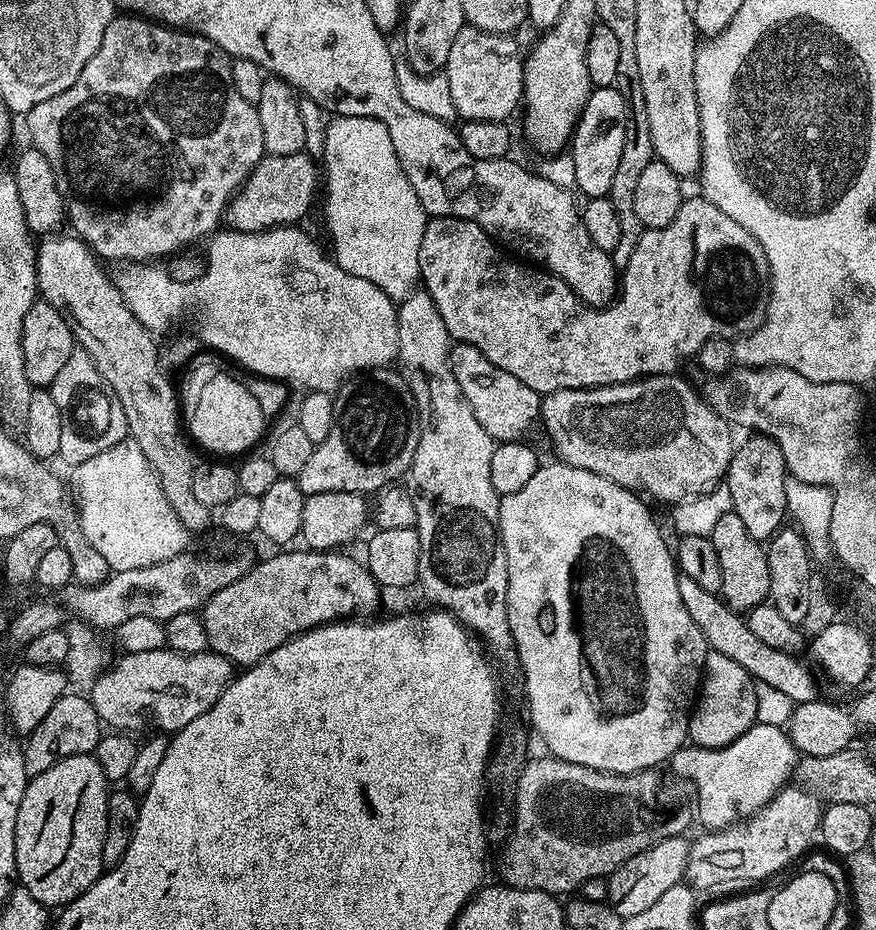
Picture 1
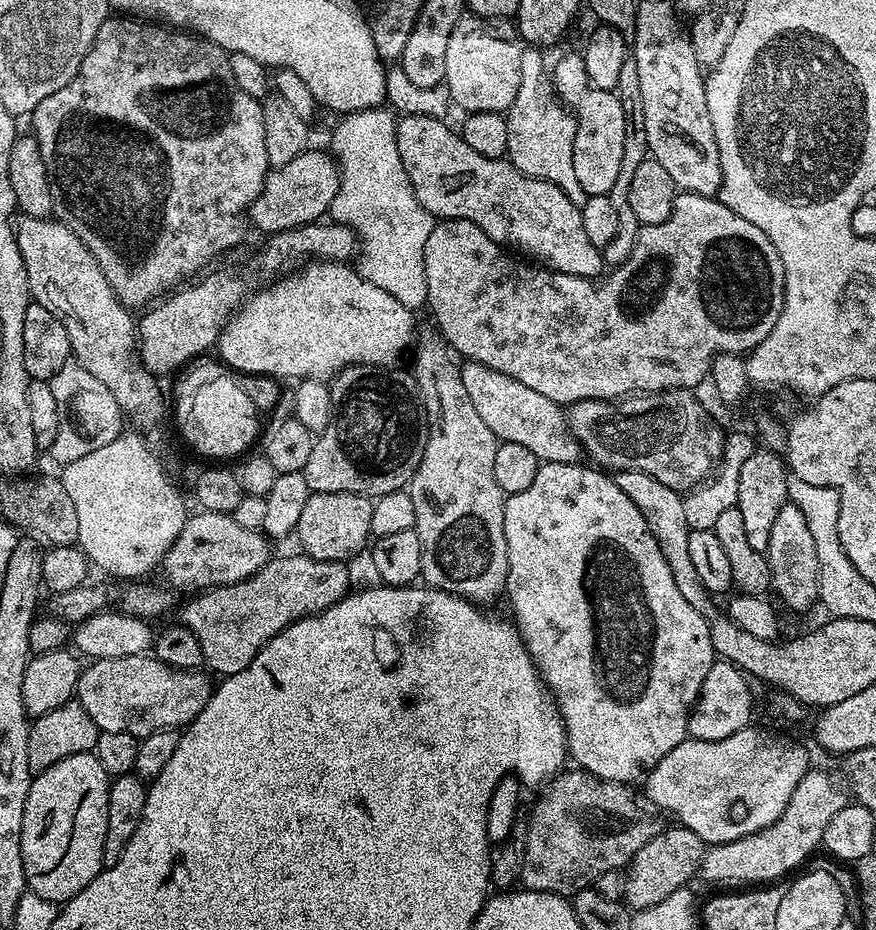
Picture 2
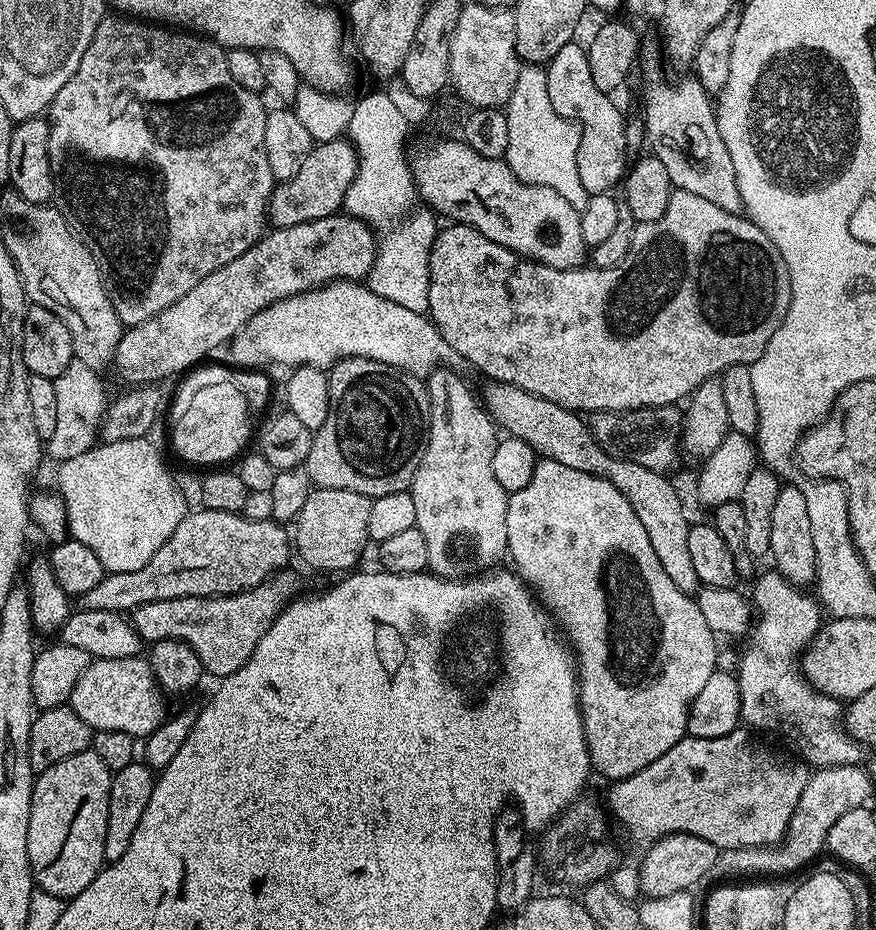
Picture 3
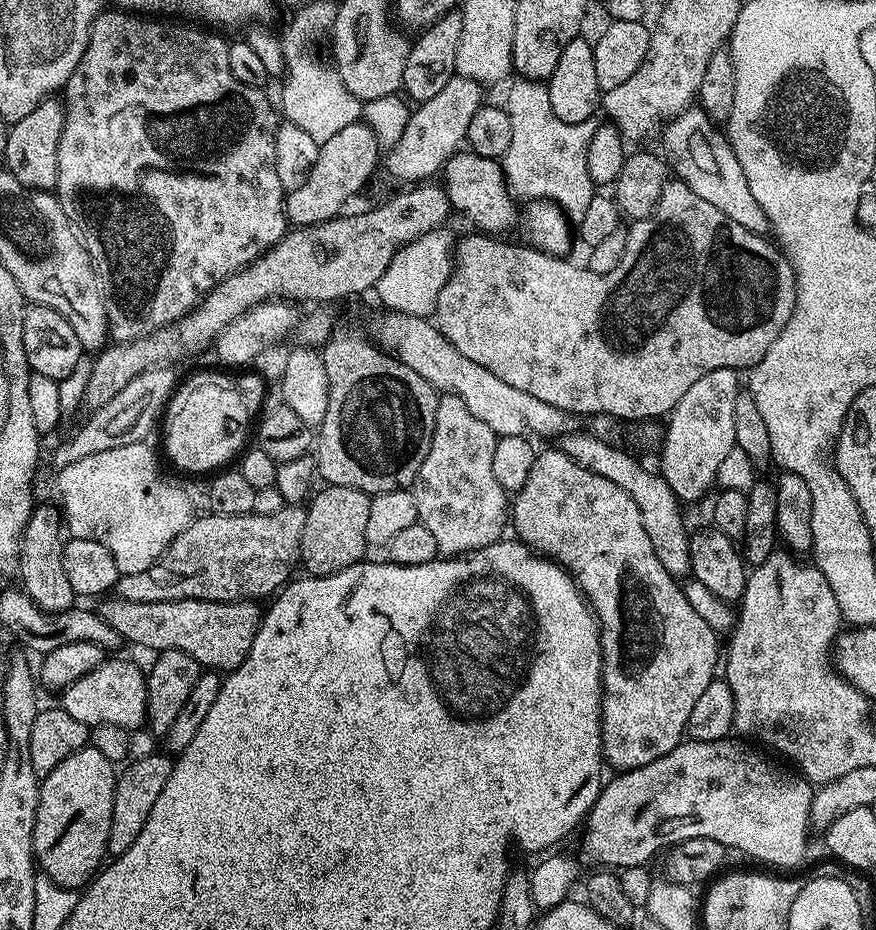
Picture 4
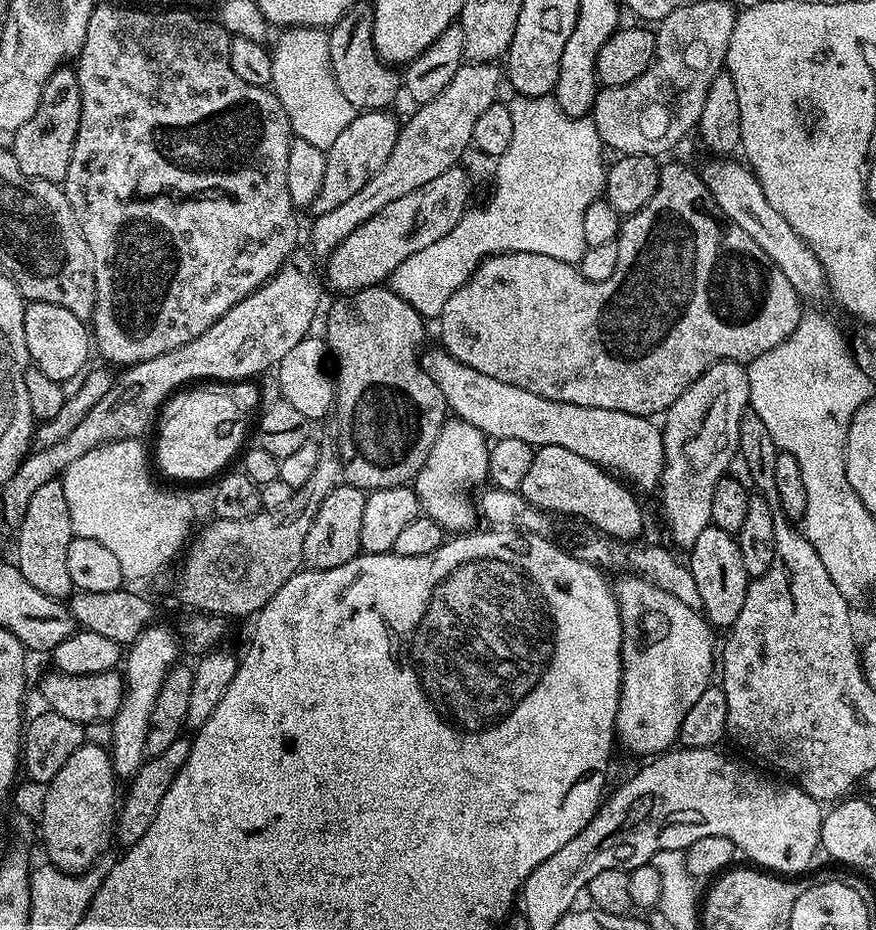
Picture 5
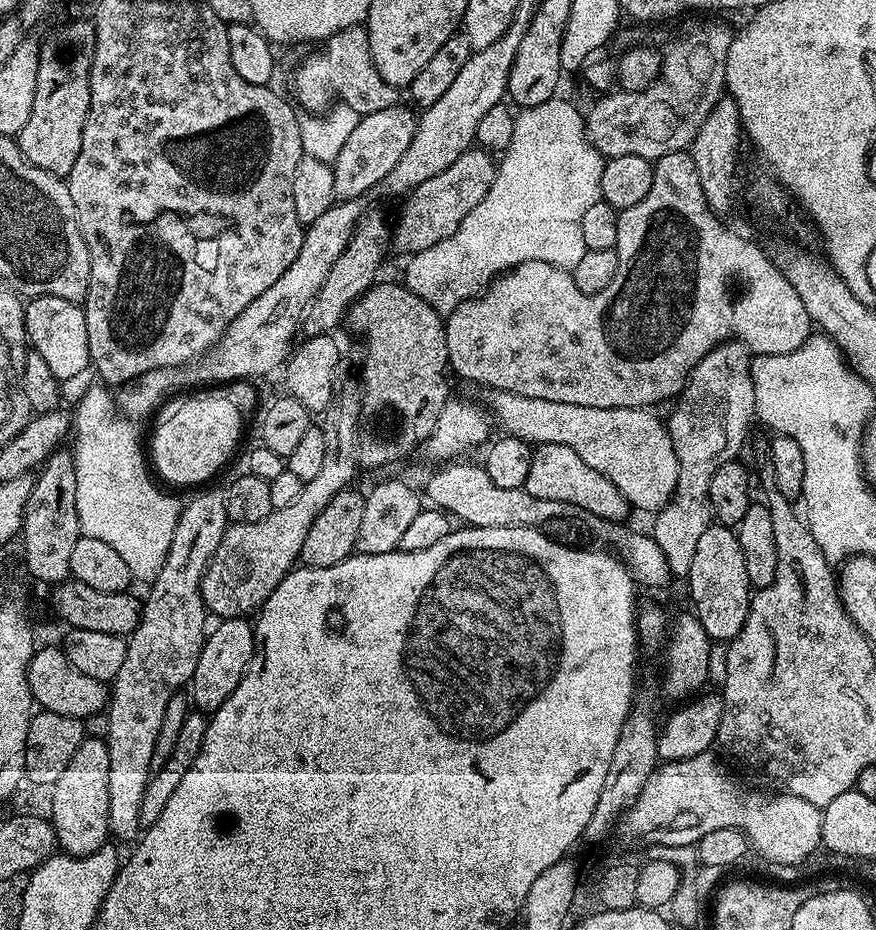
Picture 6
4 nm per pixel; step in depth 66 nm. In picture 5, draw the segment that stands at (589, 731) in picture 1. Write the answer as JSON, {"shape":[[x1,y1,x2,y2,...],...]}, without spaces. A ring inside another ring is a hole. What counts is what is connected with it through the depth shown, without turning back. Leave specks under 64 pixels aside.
{"shape":[[566,446,535,449,534,462,530,462,530,471,519,491,535,508,590,522,593,528,616,542,635,541,644,528,644,512,636,501,637,493,613,473,582,458,582,454,574,454,574,450,566,450],[625,574,620,581,615,581,614,591,616,601,618,602,618,610,620,611,620,621,622,622,622,650,620,651,620,661,622,662,622,678,620,679,620,701,618,702,618,714,616,715,616,734,615,739,628,752,633,752,636,756,644,756,643,758,655,758,671,749,677,743,679,736,679,728,682,726,683,719,689,714,690,708,694,706,694,702,698,702,698,698,702,697,703,692,711,685,712,659,714,658,714,646,717,641,712,637,714,629,703,615,697,609,678,602,678,598,674,598,674,594,666,594,666,590,660,590,658,586,654,586,650,581,645,580,643,576,635,574]]}

